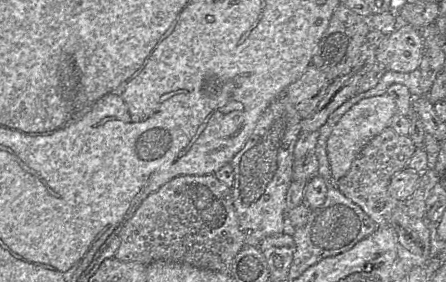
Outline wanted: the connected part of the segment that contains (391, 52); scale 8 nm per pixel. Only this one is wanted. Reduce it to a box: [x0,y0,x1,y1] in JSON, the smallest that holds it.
[376,24,423,73]

